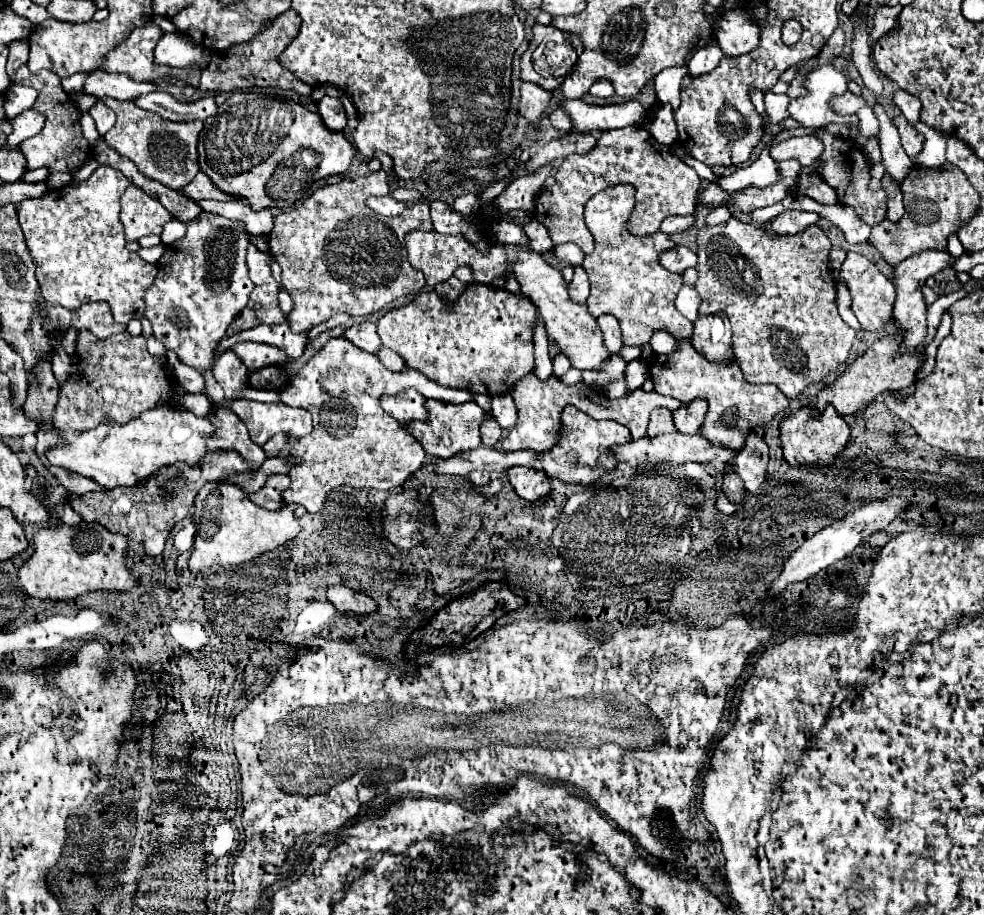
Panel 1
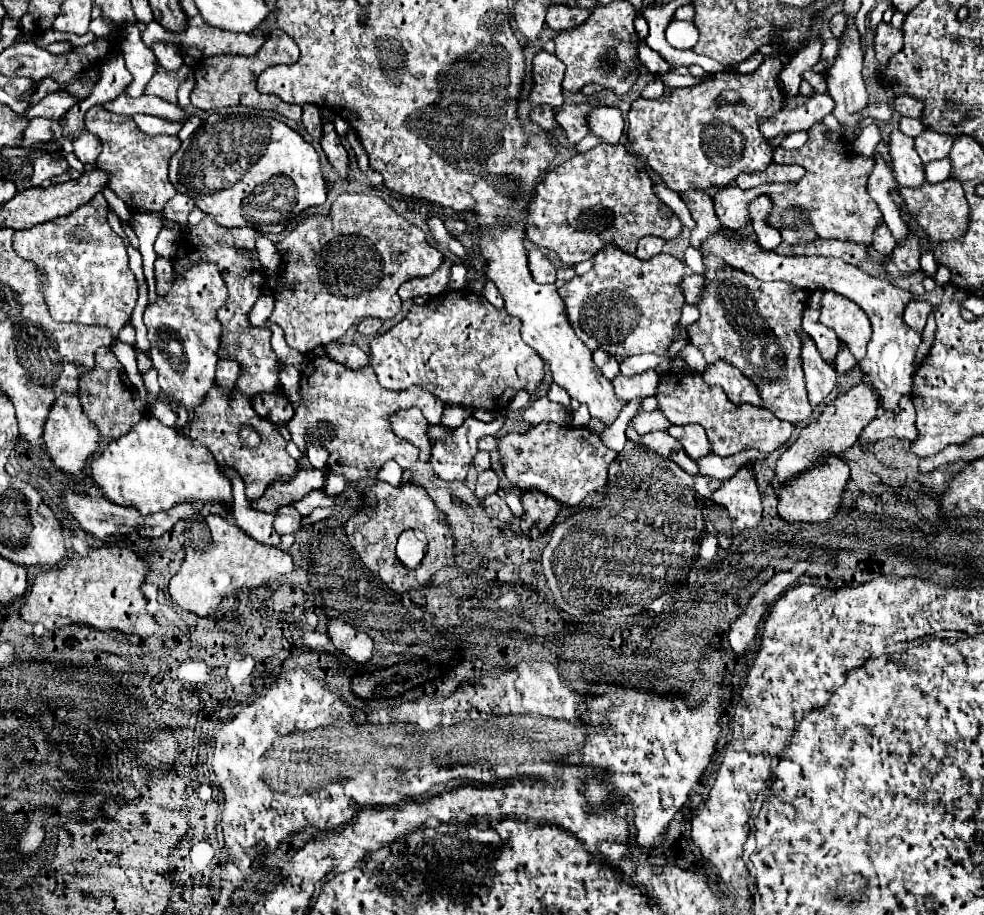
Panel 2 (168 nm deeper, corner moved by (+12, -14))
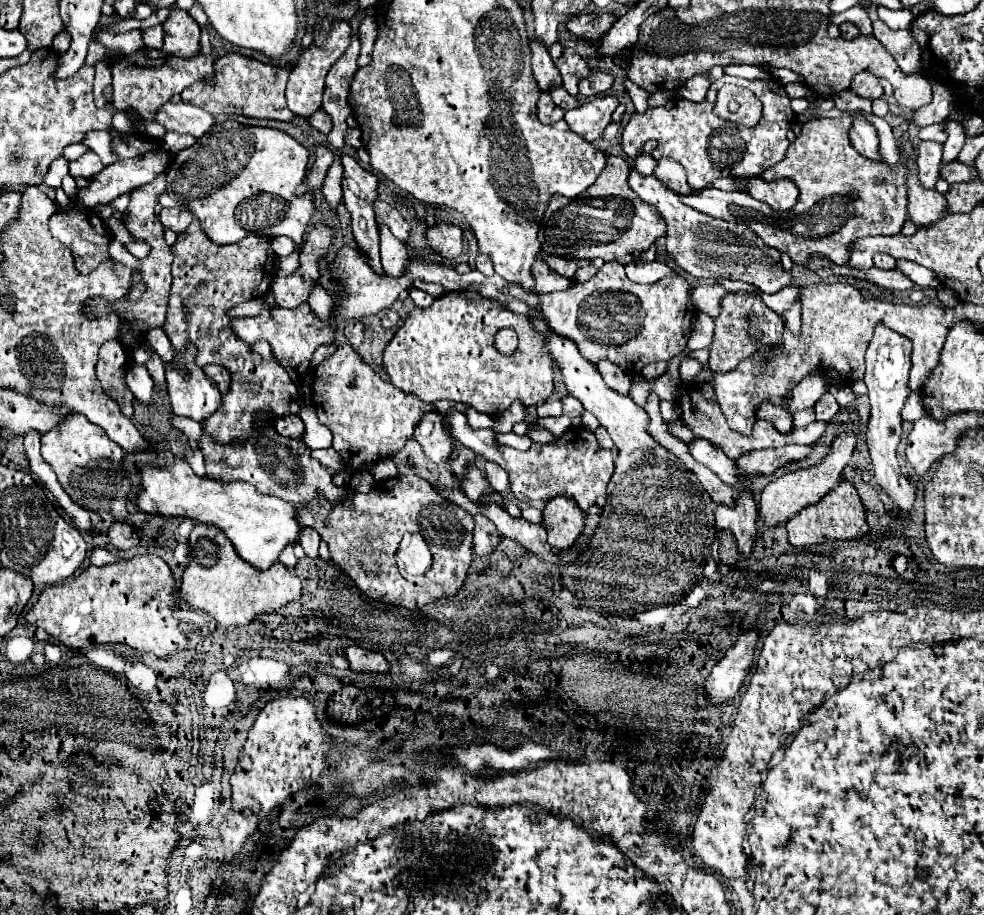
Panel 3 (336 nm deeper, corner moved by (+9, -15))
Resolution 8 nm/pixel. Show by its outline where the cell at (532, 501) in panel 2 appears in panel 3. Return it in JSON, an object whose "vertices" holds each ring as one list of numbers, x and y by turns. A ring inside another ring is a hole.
{"vertices":[[568,496,550,500,544,508,542,526,548,530,548,544,558,550,572,548,586,528,586,514]]}

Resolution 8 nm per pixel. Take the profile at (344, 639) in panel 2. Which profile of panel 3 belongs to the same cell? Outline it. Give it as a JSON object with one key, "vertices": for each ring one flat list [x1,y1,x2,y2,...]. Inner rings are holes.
{"vertices":[[348,646,344,652,350,662,352,672,368,672,368,674,388,674,390,672,388,662,378,652,370,652,360,646]]}

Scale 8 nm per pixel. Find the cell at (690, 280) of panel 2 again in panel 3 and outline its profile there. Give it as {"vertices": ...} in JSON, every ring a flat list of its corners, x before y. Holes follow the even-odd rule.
{"vertices":[[712,284,712,286,696,286,692,290,692,300,694,300,694,306,696,310,716,318,722,310,722,298,726,296,726,290,718,284]]}

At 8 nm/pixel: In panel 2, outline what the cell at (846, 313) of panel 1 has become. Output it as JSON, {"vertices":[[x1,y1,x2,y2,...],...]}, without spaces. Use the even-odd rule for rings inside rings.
{"vertices":[[839,343,839,353,837,353,837,365,835,365,835,369,837,369,839,373,845,373,845,371,849,371,855,363,857,363,857,359,855,359,853,353,849,351,849,347,847,347,845,343]]}

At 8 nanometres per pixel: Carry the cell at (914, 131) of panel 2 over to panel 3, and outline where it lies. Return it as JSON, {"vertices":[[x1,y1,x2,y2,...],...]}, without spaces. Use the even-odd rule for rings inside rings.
{"vertices":[[932,124,932,126,926,126,926,128,920,130,920,138,944,144,946,142,946,130,944,130,942,124]]}

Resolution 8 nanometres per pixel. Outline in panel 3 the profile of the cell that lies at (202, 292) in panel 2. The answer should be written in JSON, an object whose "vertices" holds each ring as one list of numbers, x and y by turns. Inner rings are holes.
{"vertices":[[192,344,184,352,176,352,174,362,170,366,166,366,166,382,168,382,168,394,170,394,174,414,196,420,196,422,202,422,208,416,212,416,212,412,218,410,218,406,222,402,222,394,206,378,202,368,196,366,194,358,196,358,196,348]]}

